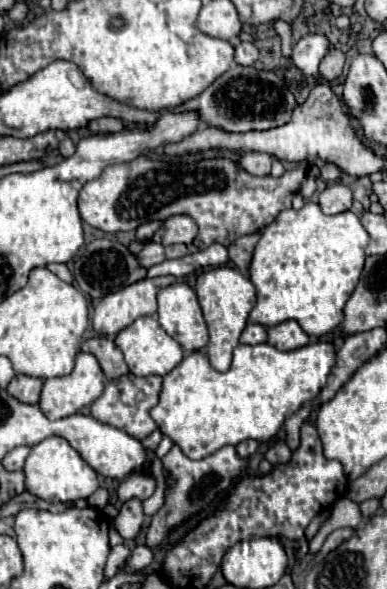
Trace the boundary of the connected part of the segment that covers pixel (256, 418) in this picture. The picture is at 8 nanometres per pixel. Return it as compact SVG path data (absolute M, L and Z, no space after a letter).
M315 342L289 352L275 350L269 344L239 344L233 352L233 364L229 372L221 374L211 368L207 356L203 352L191 352L163 378L163 390L159 396L159 404L151 410L151 418L157 422L163 436L169 436L191 460L207 458L219 448L231 444L239 444L243 440L271 442L277 438L287 416L295 414L305 402L311 402L321 388L327 384L327 378L337 362L337 350L331 342Z

